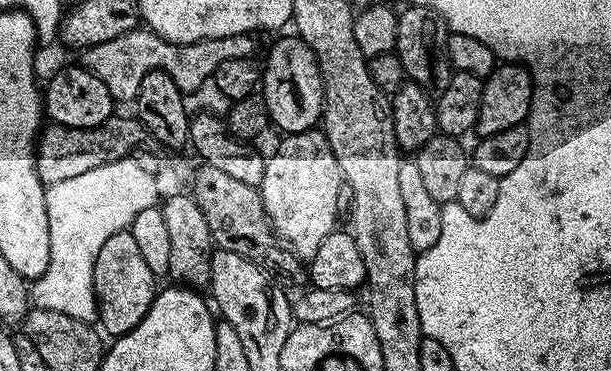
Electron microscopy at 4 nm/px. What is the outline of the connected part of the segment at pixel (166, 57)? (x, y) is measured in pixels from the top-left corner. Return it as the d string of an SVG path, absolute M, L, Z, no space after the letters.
M139 29L132 33L124 33L124 37L115 37L112 41L104 41L104 45L87 47L85 51L81 52L80 63L92 73L96 73L96 77L100 77L100 81L104 81L104 85L108 85L115 101L122 101L122 99L134 101L138 98L138 92L142 90L144 77L148 77L148 73L153 71L167 71L174 78L175 85L184 93L197 91L213 76L216 68L224 61L232 61L232 57L251 58L255 54L252 40L250 35L233 35L219 39L205 39L199 43L169 43L158 36L155 31Z

